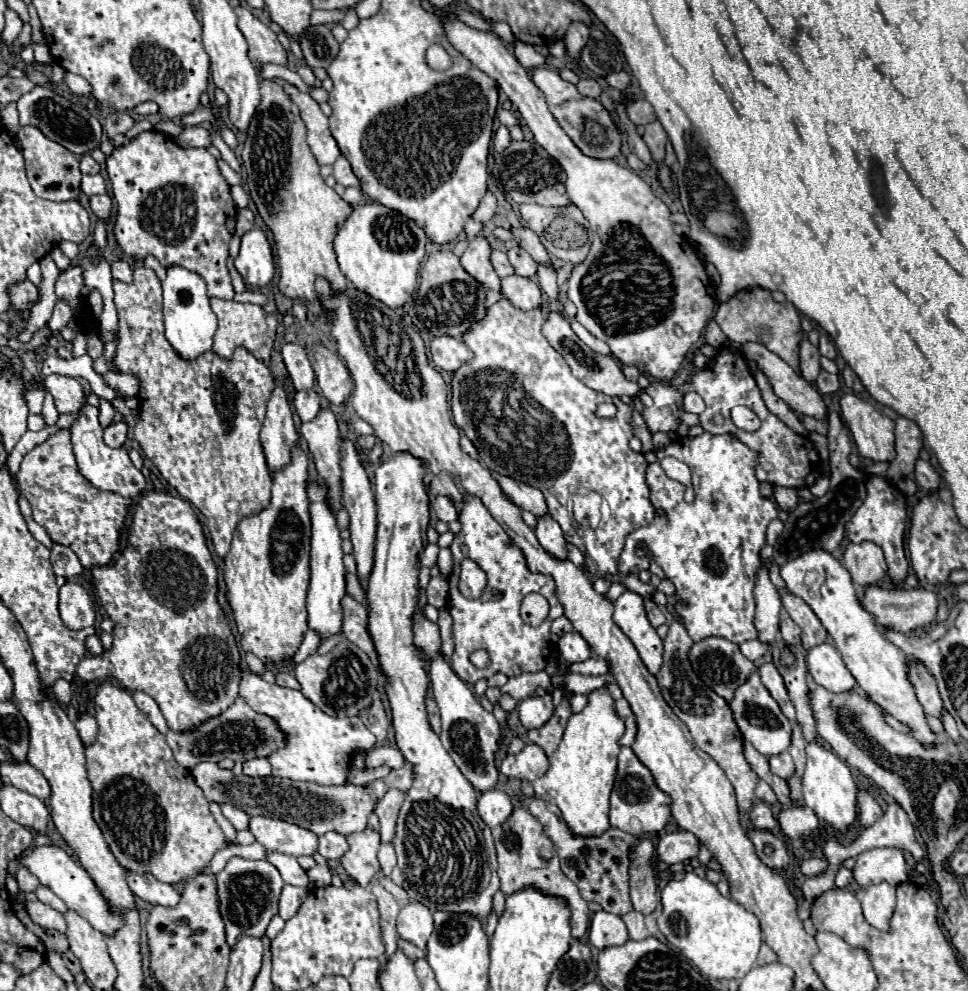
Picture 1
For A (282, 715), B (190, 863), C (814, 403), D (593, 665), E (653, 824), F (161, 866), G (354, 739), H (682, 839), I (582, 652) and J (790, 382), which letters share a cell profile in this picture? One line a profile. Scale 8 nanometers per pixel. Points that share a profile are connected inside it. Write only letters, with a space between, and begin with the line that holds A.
A G
B F
C J
D
E
H
I

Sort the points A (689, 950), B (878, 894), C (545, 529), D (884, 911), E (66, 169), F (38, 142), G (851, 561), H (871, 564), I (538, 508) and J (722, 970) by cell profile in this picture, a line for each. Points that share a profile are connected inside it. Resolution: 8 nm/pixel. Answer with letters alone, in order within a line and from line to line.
A J
B D
C
E F
G H
I

